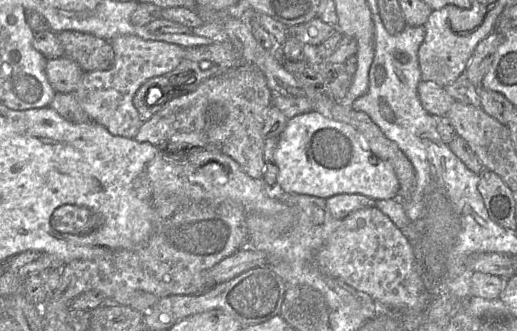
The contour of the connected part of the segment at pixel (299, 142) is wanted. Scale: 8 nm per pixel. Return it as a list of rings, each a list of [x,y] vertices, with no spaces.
[[[316,111],[288,120],[278,137],[273,162],[278,167],[278,174],[276,185],[272,188],[283,194],[305,194],[323,199],[337,194],[359,194],[374,200],[398,199],[399,182],[392,166],[376,157],[352,126],[329,119]]]

